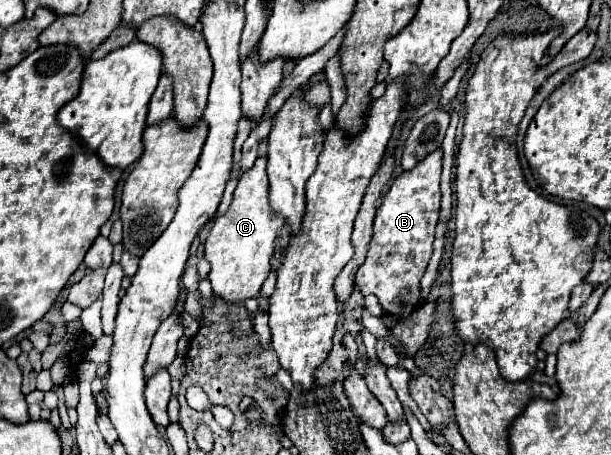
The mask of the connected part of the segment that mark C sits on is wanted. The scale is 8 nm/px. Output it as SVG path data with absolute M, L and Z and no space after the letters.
M266 156L256 158L256 164L240 178L228 212L214 218L212 230L204 244L204 258L212 264L212 270L208 274L212 290L230 304L240 304L248 298L258 296L262 282L270 274L270 258L274 254L276 236L284 226L284 218L270 212L266 160Z

